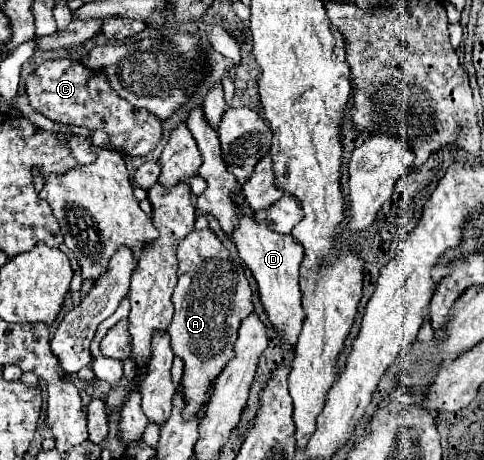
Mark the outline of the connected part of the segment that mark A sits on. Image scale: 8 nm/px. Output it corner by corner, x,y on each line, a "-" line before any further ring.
210,228
194,230
178,244
178,262
178,284
172,294
174,318
168,326
168,334
172,338
174,354
184,360
184,418
192,418
206,402
210,382
234,356
232,346
236,342
238,326
254,306
244,268
230,260
228,250

